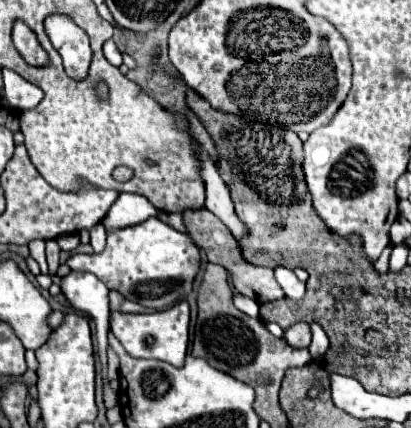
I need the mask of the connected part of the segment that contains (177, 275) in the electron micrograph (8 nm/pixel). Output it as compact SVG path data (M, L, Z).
M152 217L130 229L108 231L102 253L72 255L68 265L72 271L94 273L108 289L118 289L130 301L142 303L144 307L164 309L192 291L192 281L200 271L200 249L186 233Z

